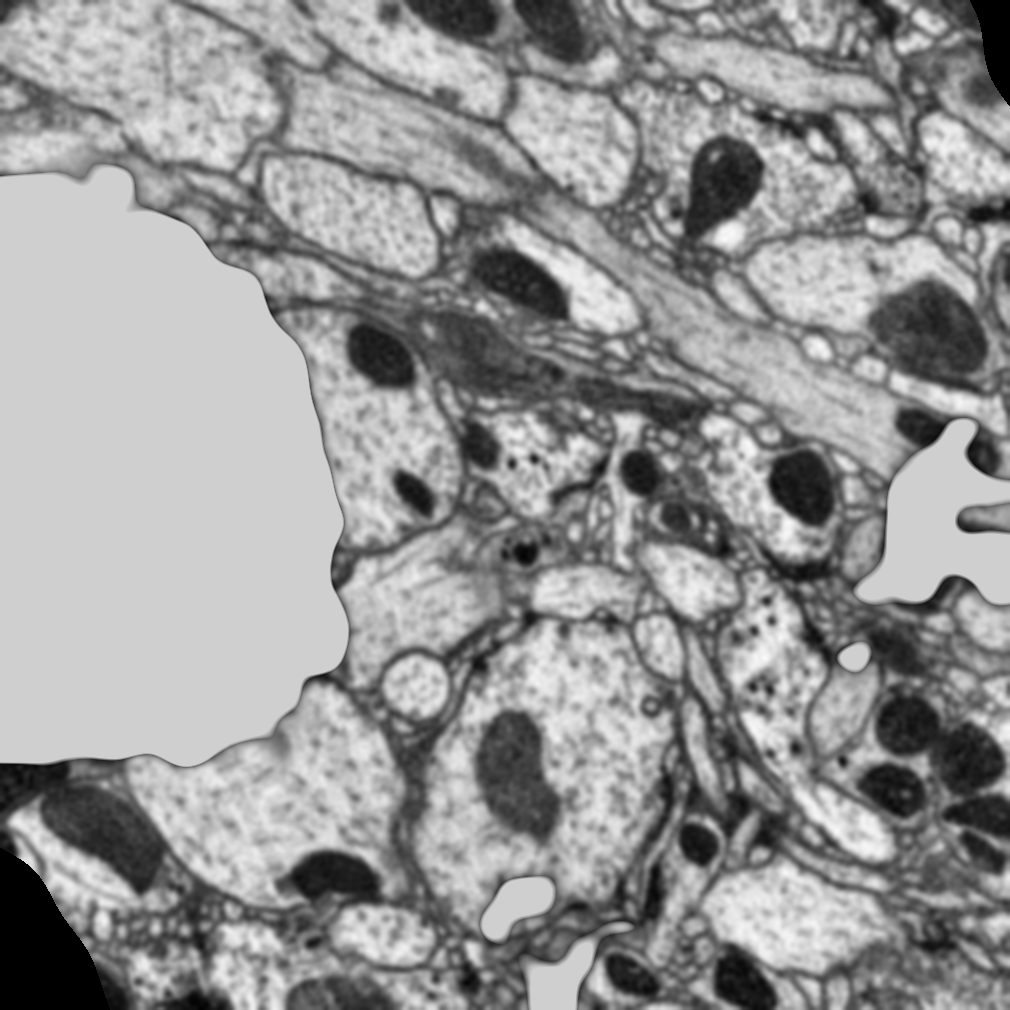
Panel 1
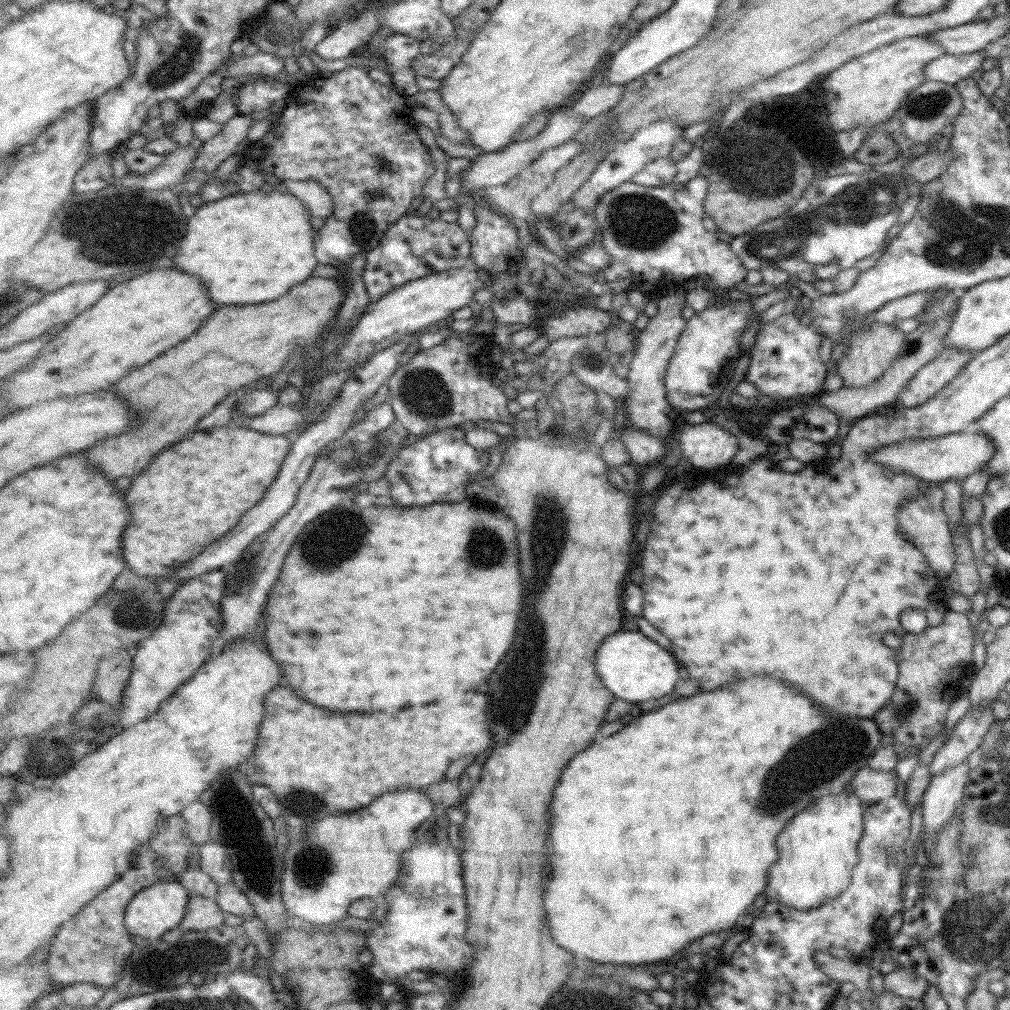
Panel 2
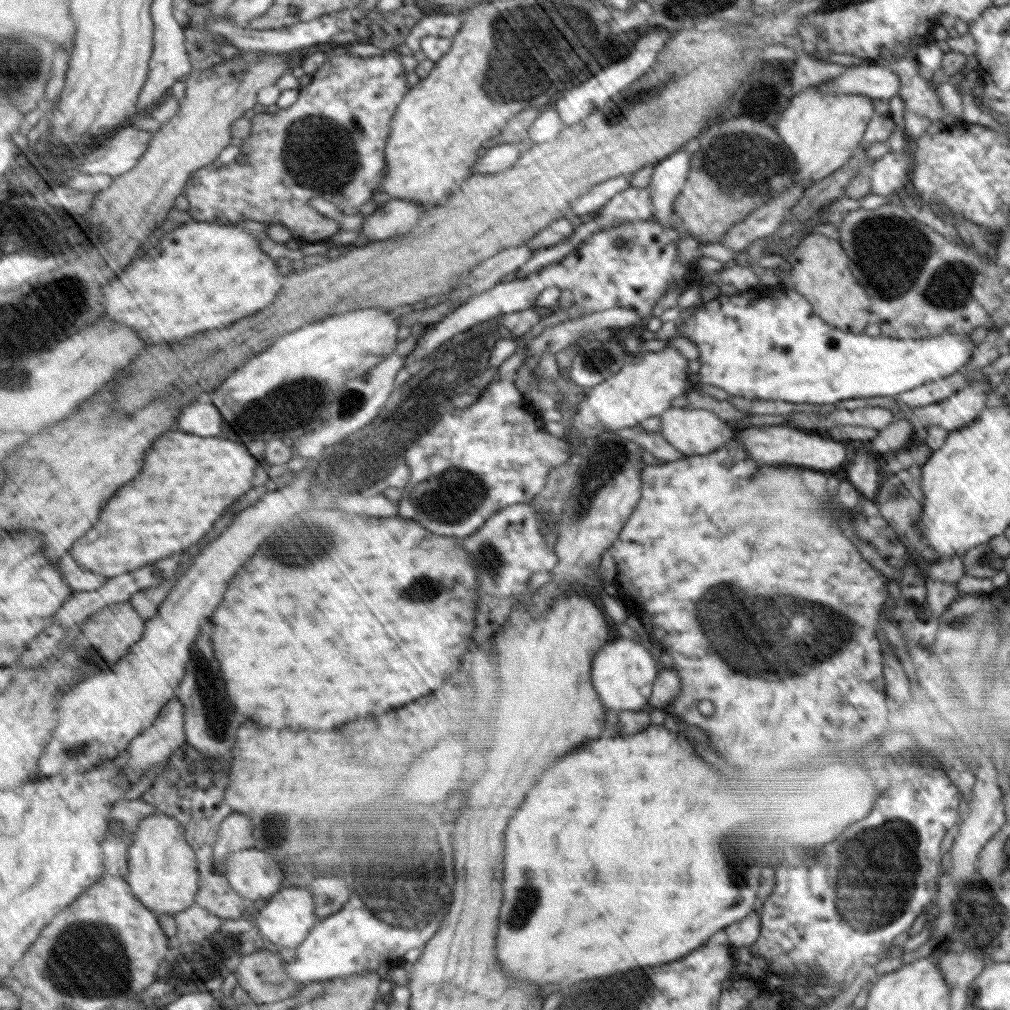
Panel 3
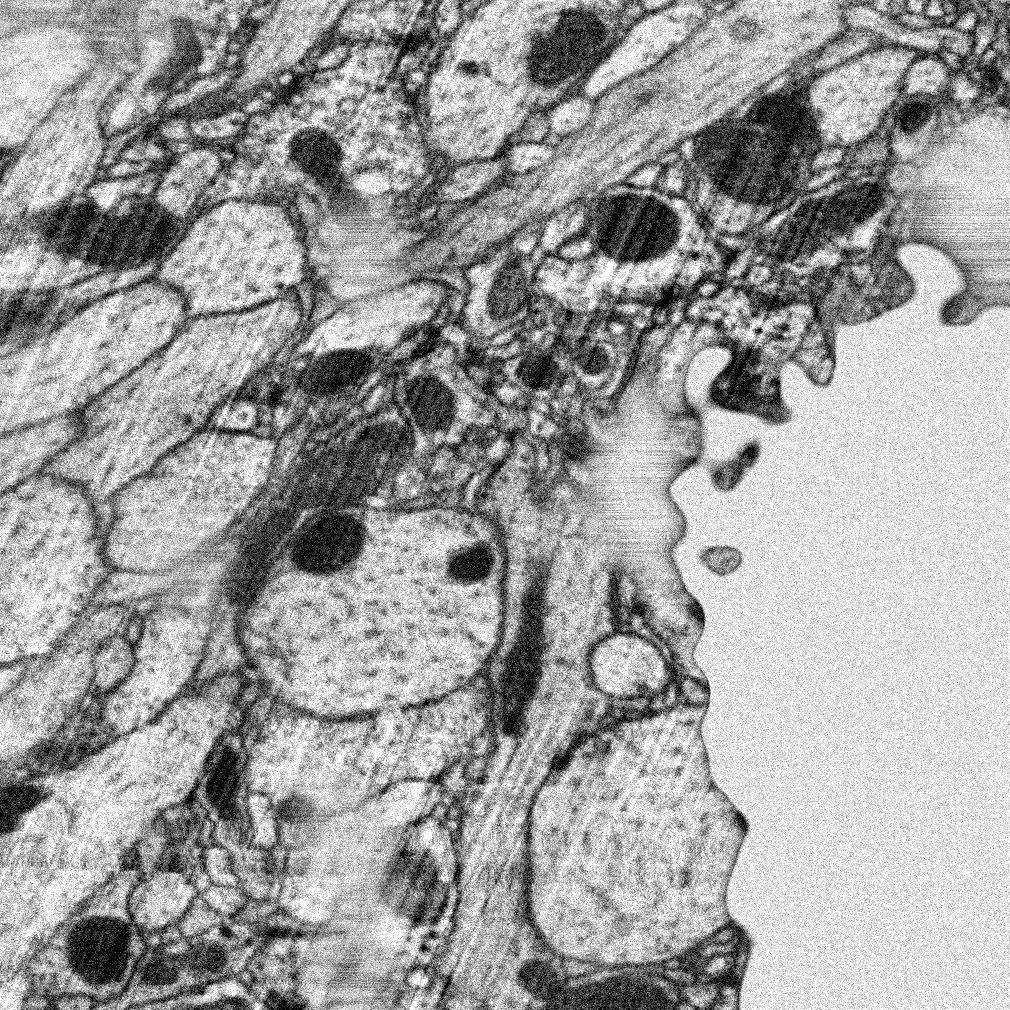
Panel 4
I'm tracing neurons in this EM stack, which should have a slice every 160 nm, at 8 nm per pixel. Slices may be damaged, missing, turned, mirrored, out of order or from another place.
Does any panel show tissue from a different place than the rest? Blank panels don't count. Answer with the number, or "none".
none

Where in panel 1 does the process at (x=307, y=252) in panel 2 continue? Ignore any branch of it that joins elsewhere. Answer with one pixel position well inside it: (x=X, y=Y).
(x=586, y=145)

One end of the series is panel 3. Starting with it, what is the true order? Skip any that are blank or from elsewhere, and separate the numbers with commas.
3, 1, 4, 2

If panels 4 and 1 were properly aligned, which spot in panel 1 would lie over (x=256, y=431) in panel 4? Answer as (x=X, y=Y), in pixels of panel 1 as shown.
(x=453, y=250)

